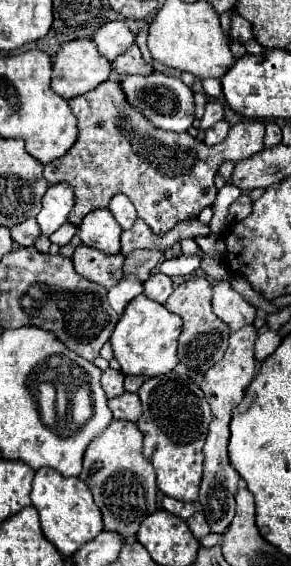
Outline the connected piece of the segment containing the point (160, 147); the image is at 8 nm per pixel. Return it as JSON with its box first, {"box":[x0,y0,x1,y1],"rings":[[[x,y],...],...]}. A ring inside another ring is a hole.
{"box":[43,72,265,236],"rings":[[[115,72],[109,76],[107,82],[99,84],[95,90],[69,100],[69,106],[79,122],[77,142],[67,152],[67,156],[47,164],[43,170],[43,176],[51,186],[59,184],[59,182],[67,182],[73,188],[75,206],[73,206],[73,212],[69,214],[69,222],[75,226],[79,226],[81,220],[89,212],[107,208],[109,200],[115,194],[127,194],[137,208],[137,216],[151,228],[151,232],[155,236],[161,236],[161,234],[169,232],[177,222],[191,220],[191,218],[199,216],[199,212],[205,206],[213,204],[215,194],[217,194],[213,178],[225,160],[239,162],[239,160],[245,160],[245,158],[263,150],[265,124],[257,122],[257,120],[237,122],[235,126],[231,126],[227,138],[221,144],[209,146],[209,148],[201,140],[189,136],[187,132],[173,134],[173,132],[165,132],[161,128],[153,128],[153,124],[149,124],[149,120],[143,116],[143,112],[139,112],[137,108],[133,108],[127,102],[127,96],[125,96],[125,92],[119,84],[119,76]]]}

